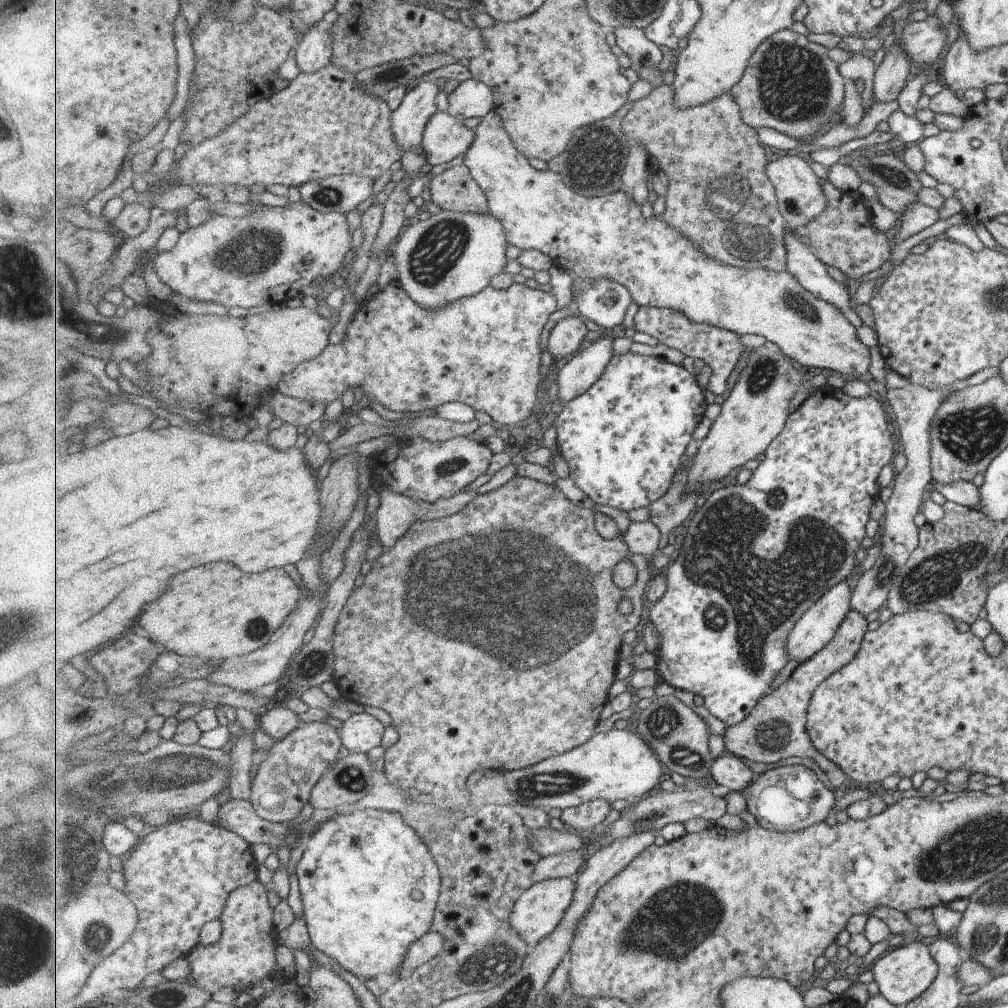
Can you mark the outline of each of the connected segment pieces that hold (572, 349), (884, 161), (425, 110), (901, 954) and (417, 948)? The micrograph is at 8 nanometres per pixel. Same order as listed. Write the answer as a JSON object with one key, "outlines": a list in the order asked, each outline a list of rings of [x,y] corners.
{"outlines":[[[[578,314],[562,319],[551,331],[548,349],[557,365],[564,365],[585,349],[588,326]]],[[[869,153],[867,155],[855,154],[852,157],[844,156],[840,159],[842,164],[848,164],[850,168],[856,170],[856,174],[860,176],[863,181],[868,181],[870,184],[876,186],[878,193],[878,200],[882,206],[889,208],[900,216],[911,202],[918,201],[918,191],[922,188],[920,181],[915,172],[908,168],[906,163],[903,163],[900,158],[890,154],[884,155],[882,153]]],[[[422,81],[406,95],[402,106],[393,114],[393,129],[399,146],[405,154],[424,146],[425,130],[432,116],[440,108],[436,102],[438,92],[442,91],[432,81]]],[[[919,940],[907,946],[895,947],[886,956],[875,959],[870,969],[873,972],[873,981],[878,986],[876,993],[897,1007],[902,1007],[925,993],[937,977],[937,964],[931,957],[929,946]]],[[[434,932],[426,934],[420,941],[409,946],[409,953],[403,962],[400,978],[411,976],[414,970],[418,970],[420,966],[428,967],[431,961],[436,960],[442,950],[444,950],[444,936]]]]}

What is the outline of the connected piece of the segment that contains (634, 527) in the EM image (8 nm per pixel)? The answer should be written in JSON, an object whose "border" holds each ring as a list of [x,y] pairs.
{"border":[[[634,521],[627,530],[625,539],[637,555],[652,558],[661,551],[662,530],[650,521]]]}

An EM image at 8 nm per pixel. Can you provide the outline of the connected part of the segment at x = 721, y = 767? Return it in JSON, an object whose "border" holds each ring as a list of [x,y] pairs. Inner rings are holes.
{"border":[[[730,752],[715,760],[711,775],[718,784],[727,786],[732,792],[746,791],[758,779],[758,774],[746,766],[742,757]]]}

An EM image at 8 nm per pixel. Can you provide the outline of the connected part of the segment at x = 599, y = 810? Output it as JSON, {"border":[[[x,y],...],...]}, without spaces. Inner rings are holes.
{"border":[[[599,800],[564,810],[561,820],[567,827],[590,833],[612,814],[610,801]]]}

